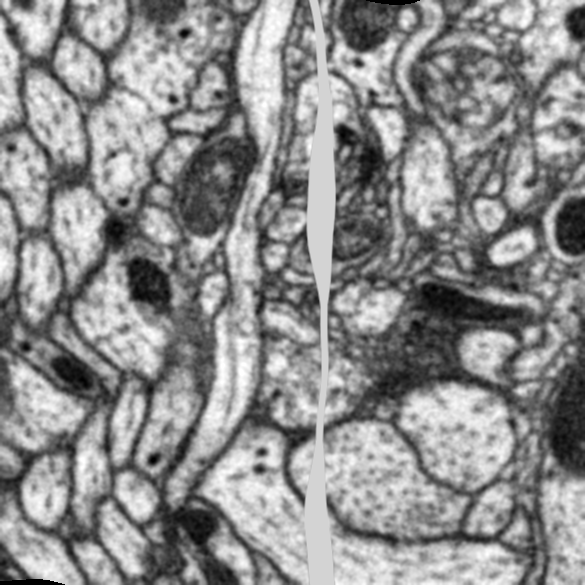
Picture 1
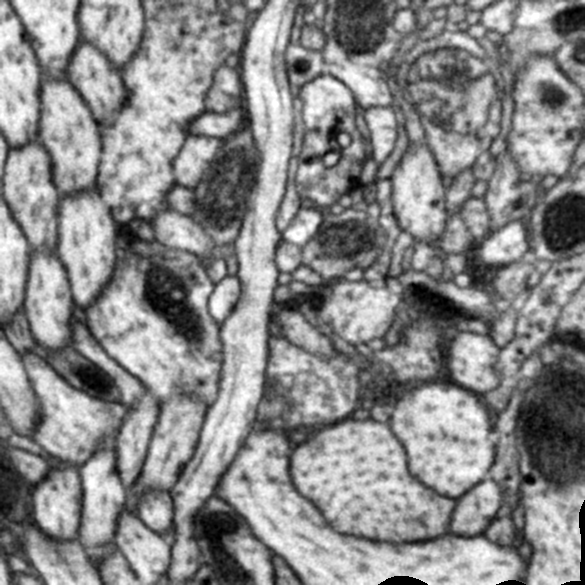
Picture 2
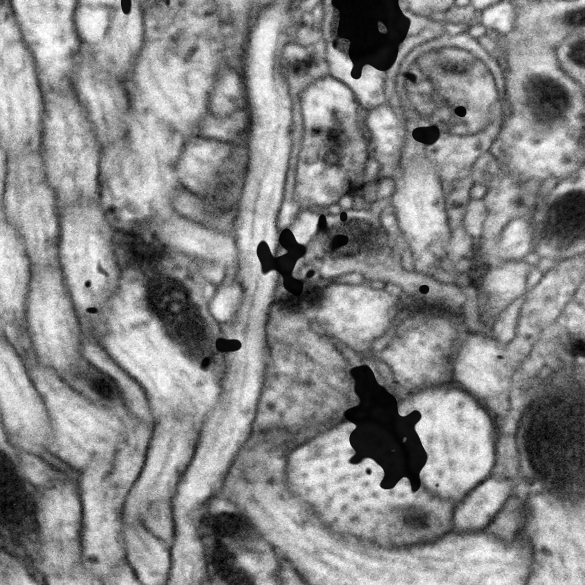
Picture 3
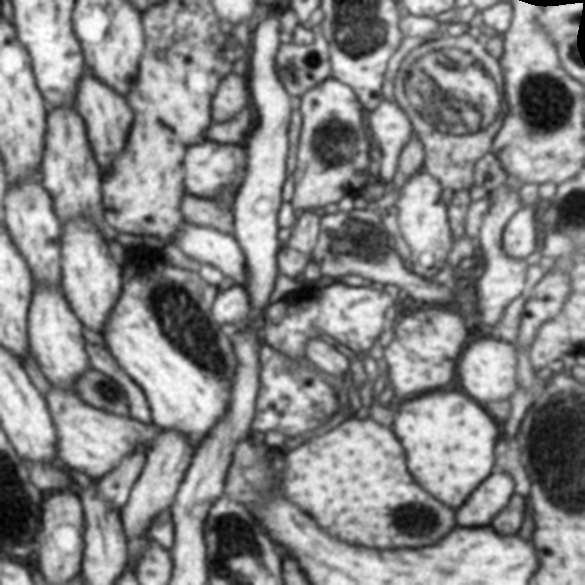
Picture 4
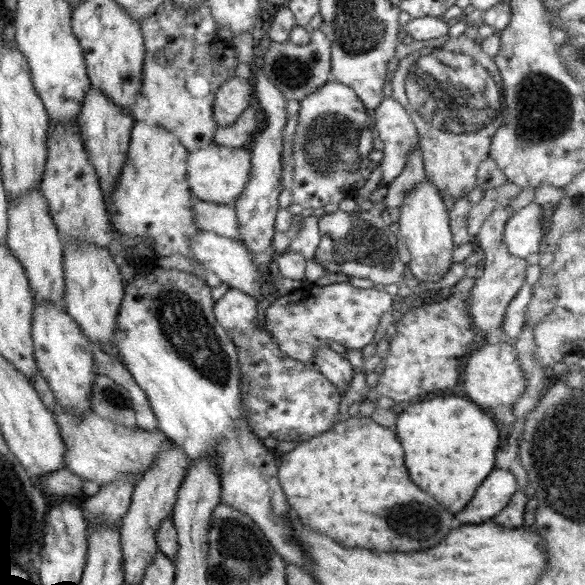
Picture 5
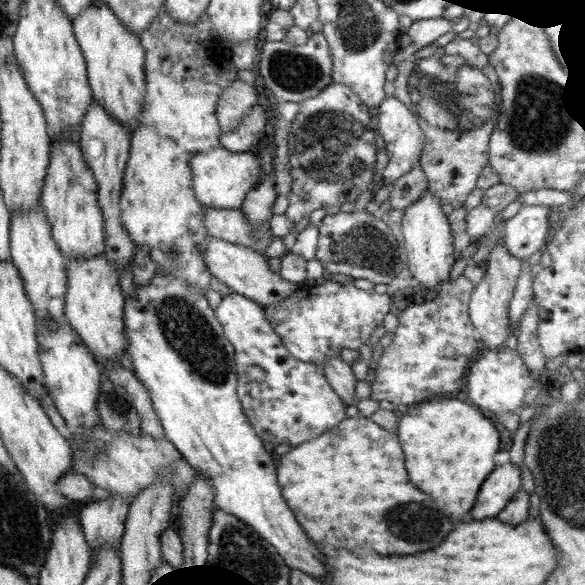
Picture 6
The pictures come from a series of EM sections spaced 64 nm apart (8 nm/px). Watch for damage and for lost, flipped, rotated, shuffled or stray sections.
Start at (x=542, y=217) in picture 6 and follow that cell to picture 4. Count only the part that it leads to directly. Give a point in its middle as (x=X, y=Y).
(x=518, y=238)

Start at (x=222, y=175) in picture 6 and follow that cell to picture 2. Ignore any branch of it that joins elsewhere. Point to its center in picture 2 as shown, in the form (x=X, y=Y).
(x=187, y=167)

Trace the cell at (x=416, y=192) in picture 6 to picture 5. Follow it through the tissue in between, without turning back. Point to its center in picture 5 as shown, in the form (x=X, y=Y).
(x=413, y=173)

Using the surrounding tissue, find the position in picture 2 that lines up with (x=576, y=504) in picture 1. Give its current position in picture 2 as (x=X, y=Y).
(x=557, y=506)

